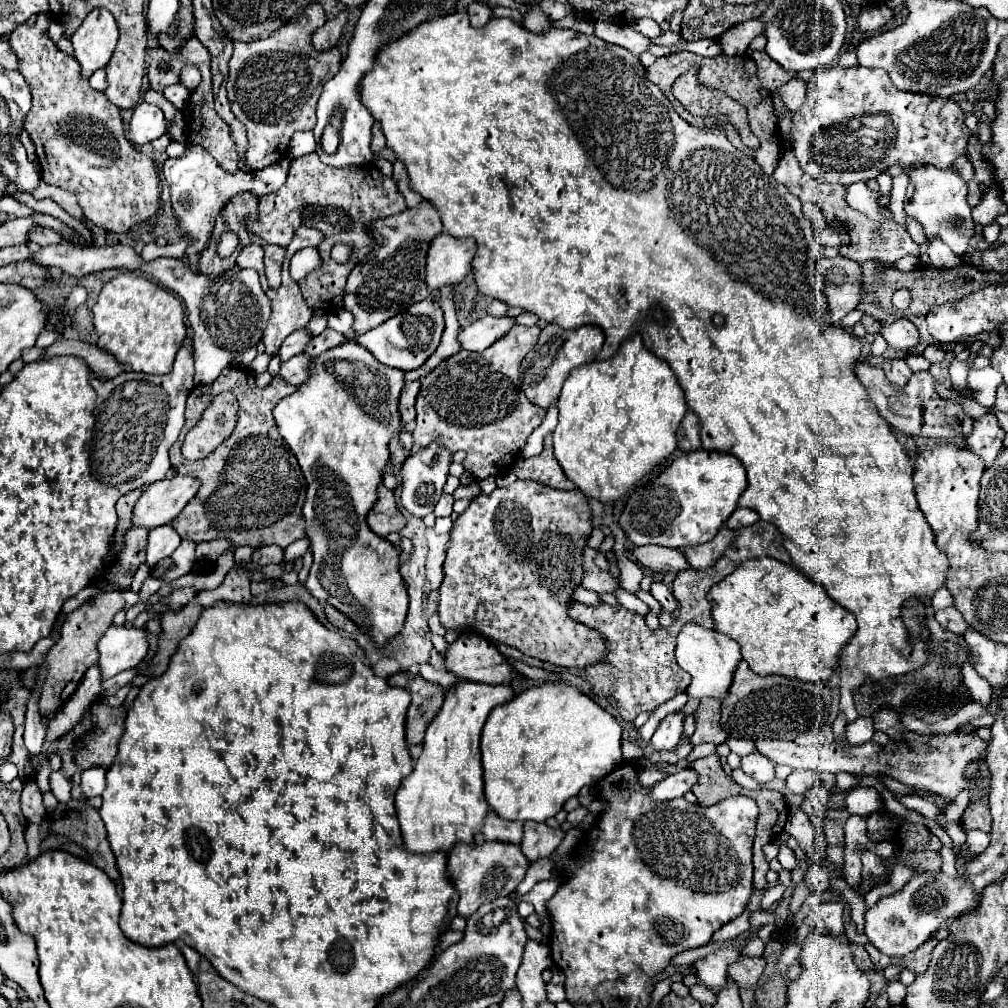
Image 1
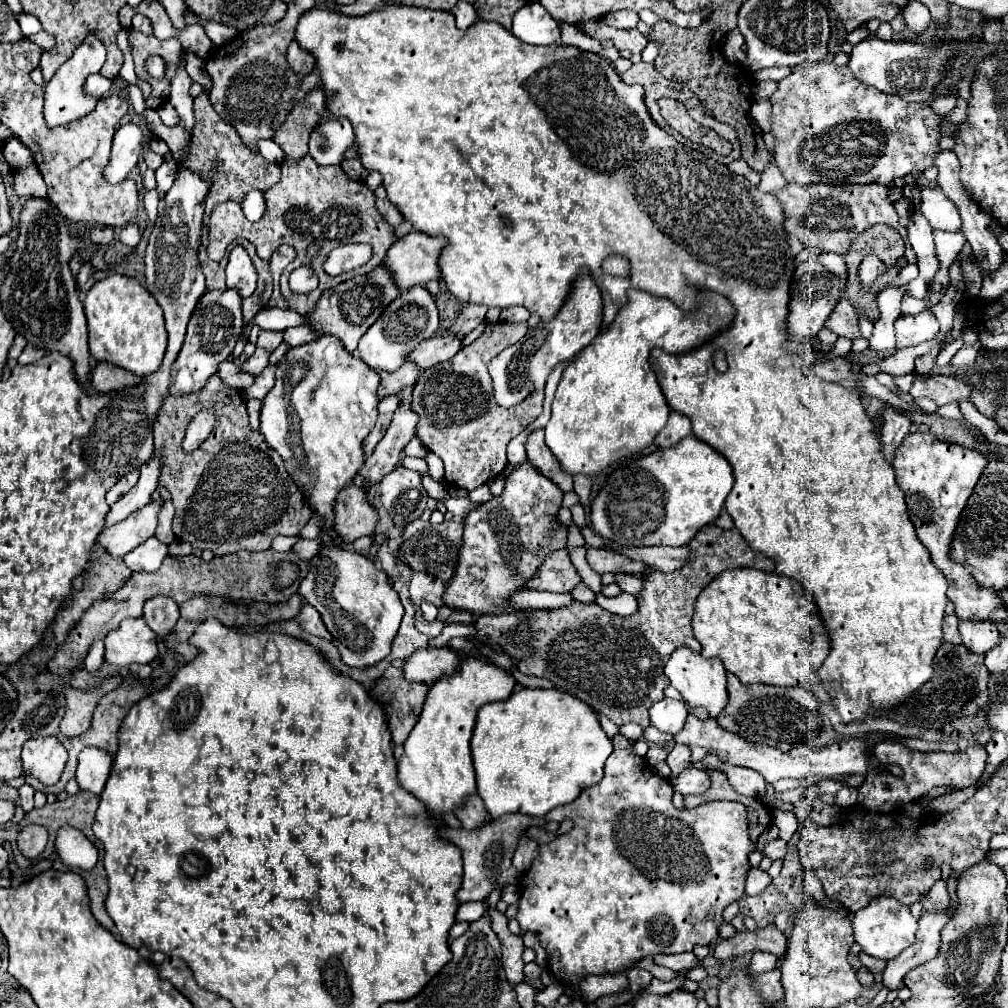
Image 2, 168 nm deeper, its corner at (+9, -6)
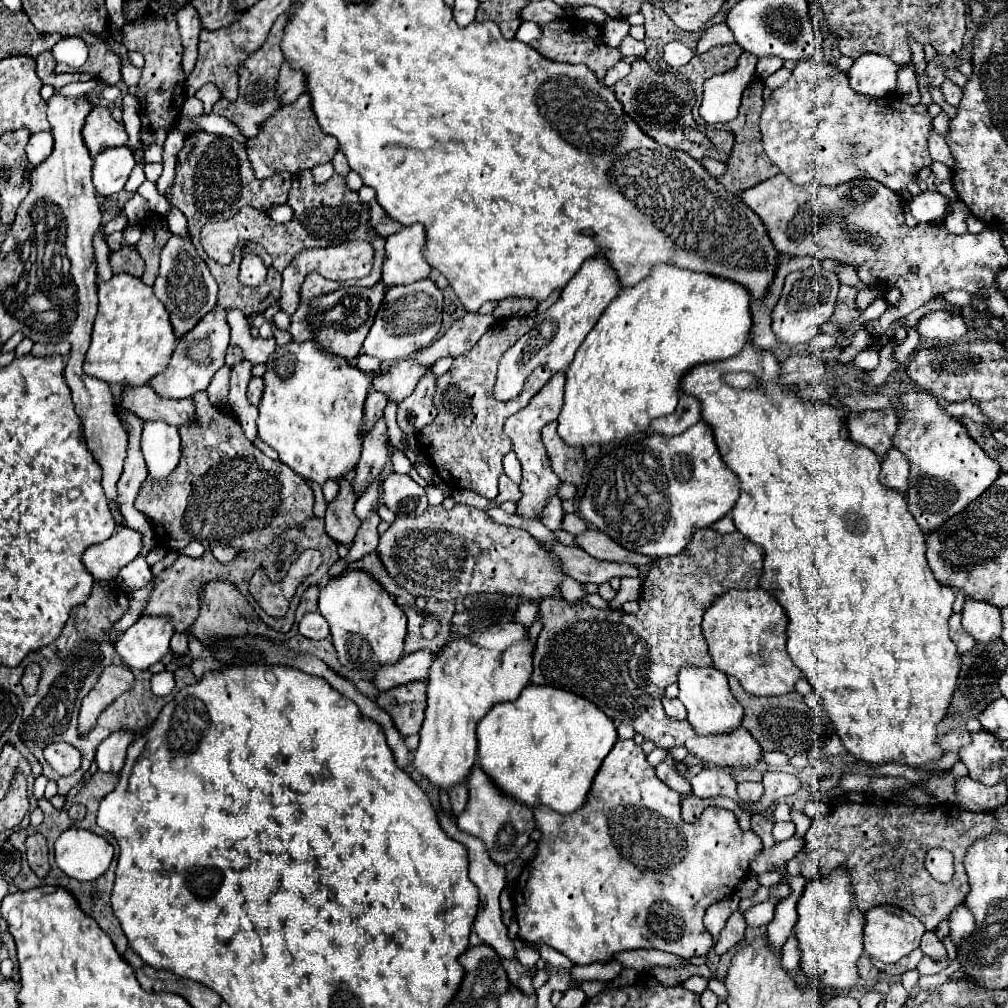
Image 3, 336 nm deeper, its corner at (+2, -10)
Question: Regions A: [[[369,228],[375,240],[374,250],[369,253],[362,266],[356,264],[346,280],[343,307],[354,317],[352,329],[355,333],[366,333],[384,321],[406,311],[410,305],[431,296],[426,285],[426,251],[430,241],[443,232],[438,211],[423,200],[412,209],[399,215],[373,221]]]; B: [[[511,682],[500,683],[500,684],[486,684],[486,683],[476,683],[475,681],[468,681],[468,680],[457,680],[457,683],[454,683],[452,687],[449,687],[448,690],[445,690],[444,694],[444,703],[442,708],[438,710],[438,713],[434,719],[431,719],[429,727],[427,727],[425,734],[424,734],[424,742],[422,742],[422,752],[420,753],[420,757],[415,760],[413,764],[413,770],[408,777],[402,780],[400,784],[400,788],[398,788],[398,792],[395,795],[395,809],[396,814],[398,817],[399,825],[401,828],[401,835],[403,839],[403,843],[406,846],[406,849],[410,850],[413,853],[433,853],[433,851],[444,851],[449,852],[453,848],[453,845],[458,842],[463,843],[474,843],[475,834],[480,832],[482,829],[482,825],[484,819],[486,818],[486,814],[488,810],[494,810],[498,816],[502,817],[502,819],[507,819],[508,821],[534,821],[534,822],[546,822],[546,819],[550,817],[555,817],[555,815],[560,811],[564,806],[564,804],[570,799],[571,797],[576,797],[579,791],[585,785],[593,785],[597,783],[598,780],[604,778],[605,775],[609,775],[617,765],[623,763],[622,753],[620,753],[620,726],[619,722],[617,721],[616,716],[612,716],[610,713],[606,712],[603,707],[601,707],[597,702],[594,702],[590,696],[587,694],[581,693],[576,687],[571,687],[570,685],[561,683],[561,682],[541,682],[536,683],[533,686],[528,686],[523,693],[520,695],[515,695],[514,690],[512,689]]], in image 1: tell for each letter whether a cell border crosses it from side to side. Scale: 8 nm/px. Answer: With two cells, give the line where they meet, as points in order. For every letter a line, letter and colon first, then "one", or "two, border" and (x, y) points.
A: one
B: two, border (515, 696), (498, 704), (487, 715), (481, 728), (479, 746), (483, 794), (490, 808)

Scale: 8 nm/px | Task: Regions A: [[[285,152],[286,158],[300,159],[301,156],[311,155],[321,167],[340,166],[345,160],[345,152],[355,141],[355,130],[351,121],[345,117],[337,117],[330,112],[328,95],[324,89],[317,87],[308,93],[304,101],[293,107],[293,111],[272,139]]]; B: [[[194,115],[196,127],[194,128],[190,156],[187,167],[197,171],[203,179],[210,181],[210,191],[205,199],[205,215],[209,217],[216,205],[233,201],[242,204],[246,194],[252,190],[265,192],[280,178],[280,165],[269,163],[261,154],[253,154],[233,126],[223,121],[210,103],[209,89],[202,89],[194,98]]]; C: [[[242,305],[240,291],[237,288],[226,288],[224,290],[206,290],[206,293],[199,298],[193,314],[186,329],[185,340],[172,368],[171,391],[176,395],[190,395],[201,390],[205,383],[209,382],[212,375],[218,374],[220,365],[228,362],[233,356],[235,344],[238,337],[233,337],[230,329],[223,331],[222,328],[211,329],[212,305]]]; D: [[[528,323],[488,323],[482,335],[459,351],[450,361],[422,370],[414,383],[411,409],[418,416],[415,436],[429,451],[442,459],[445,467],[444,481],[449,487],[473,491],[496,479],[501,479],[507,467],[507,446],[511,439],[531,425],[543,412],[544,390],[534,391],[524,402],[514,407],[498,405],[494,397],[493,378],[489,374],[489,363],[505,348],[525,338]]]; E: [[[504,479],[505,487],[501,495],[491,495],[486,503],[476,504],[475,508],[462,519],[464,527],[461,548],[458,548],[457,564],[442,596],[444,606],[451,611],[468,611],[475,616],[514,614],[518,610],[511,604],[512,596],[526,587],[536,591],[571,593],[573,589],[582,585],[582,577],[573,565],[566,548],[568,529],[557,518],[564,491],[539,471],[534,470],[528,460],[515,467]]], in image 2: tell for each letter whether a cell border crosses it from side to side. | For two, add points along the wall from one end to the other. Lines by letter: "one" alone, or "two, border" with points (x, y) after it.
A: two, border (327, 100), (321, 110), (320, 118), (309, 134), (307, 141), (308, 153)
B: one
C: one
D: one
E: two, border (565, 548), (559, 548), (549, 554), (540, 564), (536, 573), (527, 582), (527, 586)

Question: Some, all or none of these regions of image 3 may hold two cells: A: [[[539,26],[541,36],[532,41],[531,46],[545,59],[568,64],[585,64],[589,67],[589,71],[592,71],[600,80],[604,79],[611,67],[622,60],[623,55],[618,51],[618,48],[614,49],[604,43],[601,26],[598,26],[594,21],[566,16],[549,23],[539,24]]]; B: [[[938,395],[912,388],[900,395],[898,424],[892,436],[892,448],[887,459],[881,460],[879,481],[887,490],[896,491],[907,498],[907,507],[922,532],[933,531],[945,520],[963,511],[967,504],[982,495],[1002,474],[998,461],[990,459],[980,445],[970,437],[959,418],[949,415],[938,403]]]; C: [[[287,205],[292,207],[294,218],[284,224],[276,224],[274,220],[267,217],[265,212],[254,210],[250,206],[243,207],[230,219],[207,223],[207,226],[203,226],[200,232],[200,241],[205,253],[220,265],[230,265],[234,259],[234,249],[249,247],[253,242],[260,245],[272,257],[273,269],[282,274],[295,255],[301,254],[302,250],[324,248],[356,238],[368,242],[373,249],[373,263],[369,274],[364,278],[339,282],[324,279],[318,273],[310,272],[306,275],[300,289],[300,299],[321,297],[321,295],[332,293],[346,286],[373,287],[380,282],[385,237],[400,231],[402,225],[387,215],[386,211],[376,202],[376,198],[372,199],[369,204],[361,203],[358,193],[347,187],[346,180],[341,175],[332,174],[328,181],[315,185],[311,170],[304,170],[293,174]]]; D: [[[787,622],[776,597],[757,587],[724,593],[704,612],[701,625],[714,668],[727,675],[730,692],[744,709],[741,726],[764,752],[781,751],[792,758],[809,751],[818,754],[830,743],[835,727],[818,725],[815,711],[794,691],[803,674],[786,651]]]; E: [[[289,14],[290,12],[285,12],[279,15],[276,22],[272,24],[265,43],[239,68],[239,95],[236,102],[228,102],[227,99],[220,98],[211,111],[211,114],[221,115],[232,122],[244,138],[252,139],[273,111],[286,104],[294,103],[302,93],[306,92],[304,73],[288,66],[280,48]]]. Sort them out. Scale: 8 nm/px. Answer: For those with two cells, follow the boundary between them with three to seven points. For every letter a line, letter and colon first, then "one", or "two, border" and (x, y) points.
A: one
B: two, border (893, 446), (905, 458), (909, 466), (907, 497)
C: two, border (369, 204), (369, 224), (378, 235), (384, 238)
D: two, border (727, 676), (733, 676), (748, 692), (754, 695), (778, 695), (793, 691)
E: two, border (285, 62), (279, 68), (275, 80), (274, 91), (281, 105)

